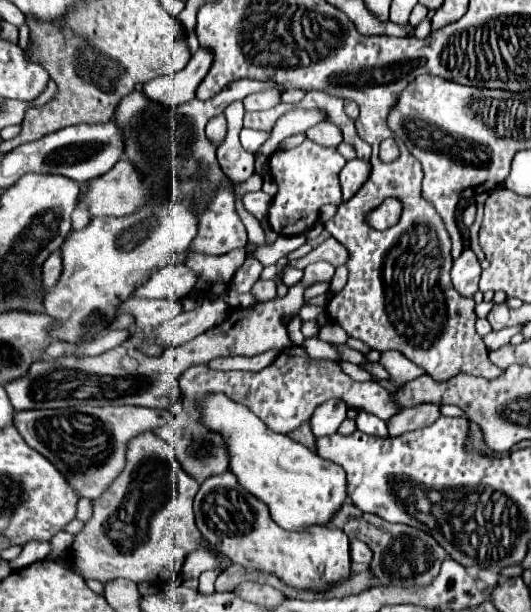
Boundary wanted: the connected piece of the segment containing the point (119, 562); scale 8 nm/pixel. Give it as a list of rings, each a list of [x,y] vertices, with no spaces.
[[[145,433],[129,441],[127,465],[123,473],[117,477],[117,481],[113,481],[105,495],[93,501],[93,517],[85,523],[83,531],[75,535],[71,549],[73,563],[79,569],[79,575],[83,579],[99,579],[101,583],[113,581],[117,577],[125,577],[135,583],[147,581],[167,585],[169,581],[173,581],[181,573],[185,555],[193,551],[199,545],[199,541],[205,541],[201,533],[197,533],[193,517],[193,499],[197,491],[199,483],[181,469],[181,465],[173,457],[173,451],[163,439],[157,441],[157,435]]]

